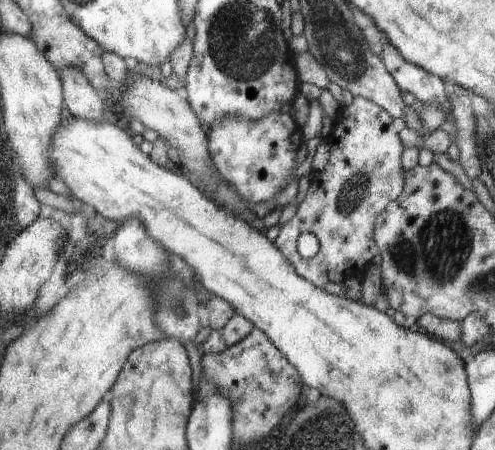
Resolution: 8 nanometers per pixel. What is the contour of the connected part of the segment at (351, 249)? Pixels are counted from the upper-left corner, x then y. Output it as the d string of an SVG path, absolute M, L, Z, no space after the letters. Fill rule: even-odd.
M355 95L350 105L343 106L341 113L334 120L331 133L329 133L329 136L327 137L327 140L330 142L328 163L321 171L315 171L315 173L313 173L310 179L309 188L307 189L307 193L305 193L305 199L298 205L295 215L282 225L281 231L274 242L277 248L290 260L291 265L294 265L299 277L306 278L307 281L310 281L319 288L324 288L325 285L327 285L327 281L343 283L343 281L339 281L339 279L345 275L347 269L353 271L355 267L359 267L359 271L361 271L361 269L371 261L371 257L377 255L378 244L374 240L373 233L375 227L377 227L377 225L375 225L375 219L377 219L379 213L383 212L383 209L386 209L394 200L397 200L398 197L402 195L406 185L406 178L403 177L405 169L402 166L402 154L405 152L405 146L402 144L402 140L398 136L398 133L391 128L392 122L393 118L390 116L390 113L387 113L387 111L379 107L379 105L375 105L375 102L369 101L369 99L365 97L361 97L361 95ZM305 232L313 233L313 235L319 239L320 249L312 258L303 258L299 252L297 252L297 239L299 239L299 235Z

